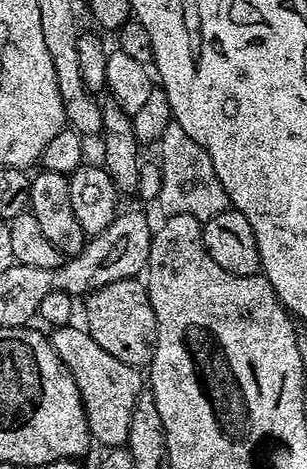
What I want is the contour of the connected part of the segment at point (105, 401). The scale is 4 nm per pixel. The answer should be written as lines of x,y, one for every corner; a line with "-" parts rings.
64,326
54,329
49,339
53,350
61,358
61,362
73,374
73,382
77,382
77,390
83,399
83,409
87,415
87,425
91,431
91,439
96,445
104,444
104,449
122,448
129,438
129,422
133,422
133,406
137,406
137,398
144,391
145,380
140,369
125,366
113,354
101,350
97,342
82,327

